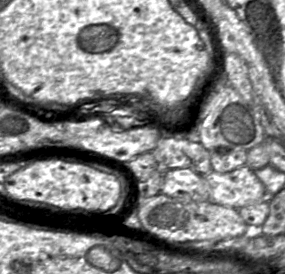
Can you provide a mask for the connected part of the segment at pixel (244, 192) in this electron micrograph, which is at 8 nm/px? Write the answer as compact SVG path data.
M247 165L227 173L200 175L210 186L210 201L236 210L267 199L263 183Z

